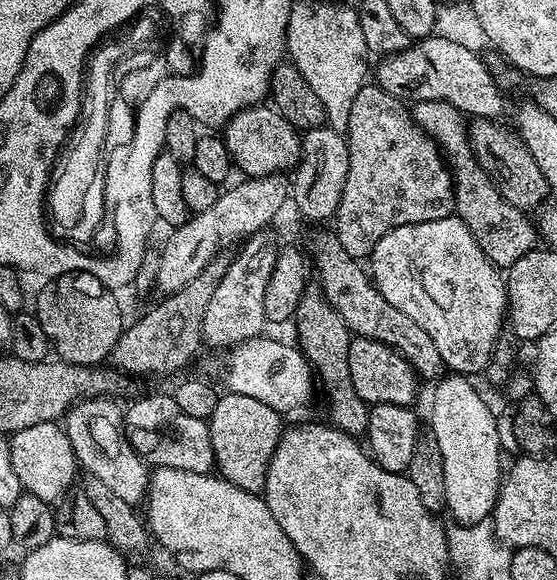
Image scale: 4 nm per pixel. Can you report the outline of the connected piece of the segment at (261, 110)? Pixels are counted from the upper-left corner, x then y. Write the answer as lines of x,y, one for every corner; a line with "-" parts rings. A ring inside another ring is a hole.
255,104
238,111
222,128
222,139
233,165
242,169
246,178
293,171
302,155
299,131
270,104

